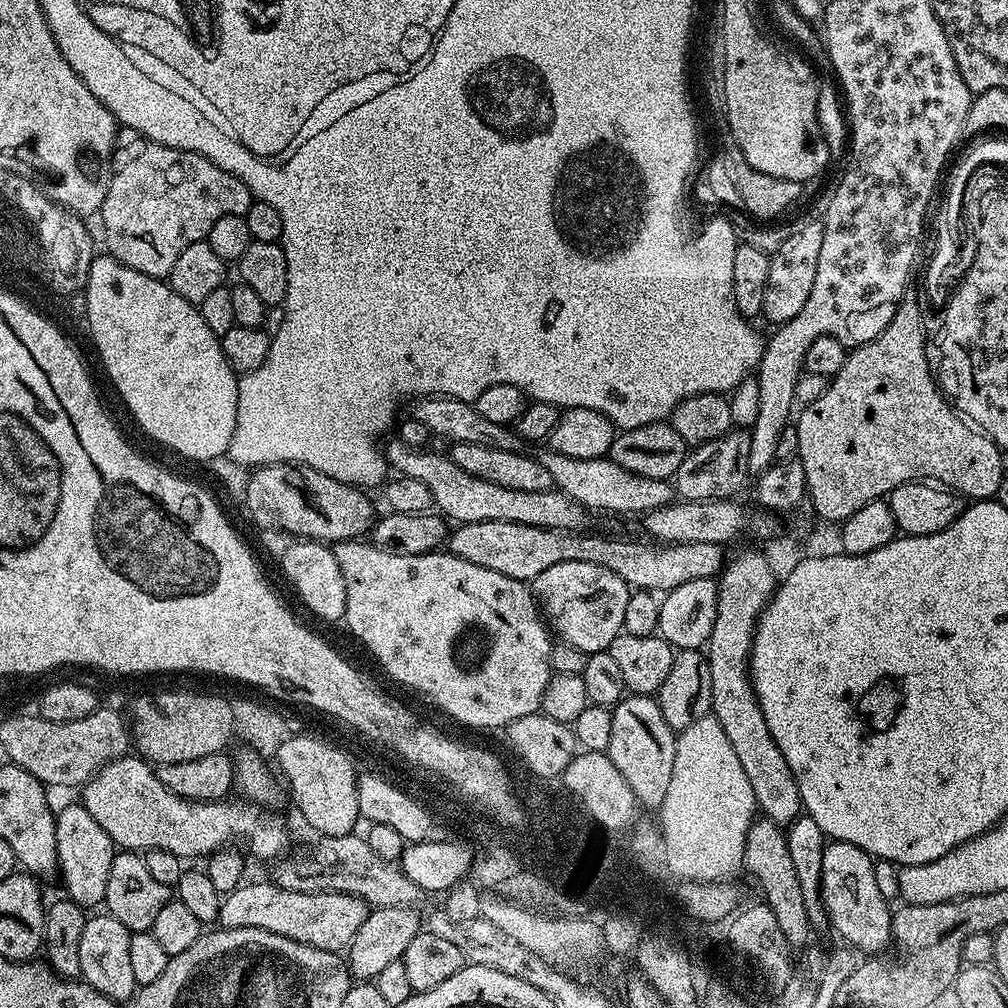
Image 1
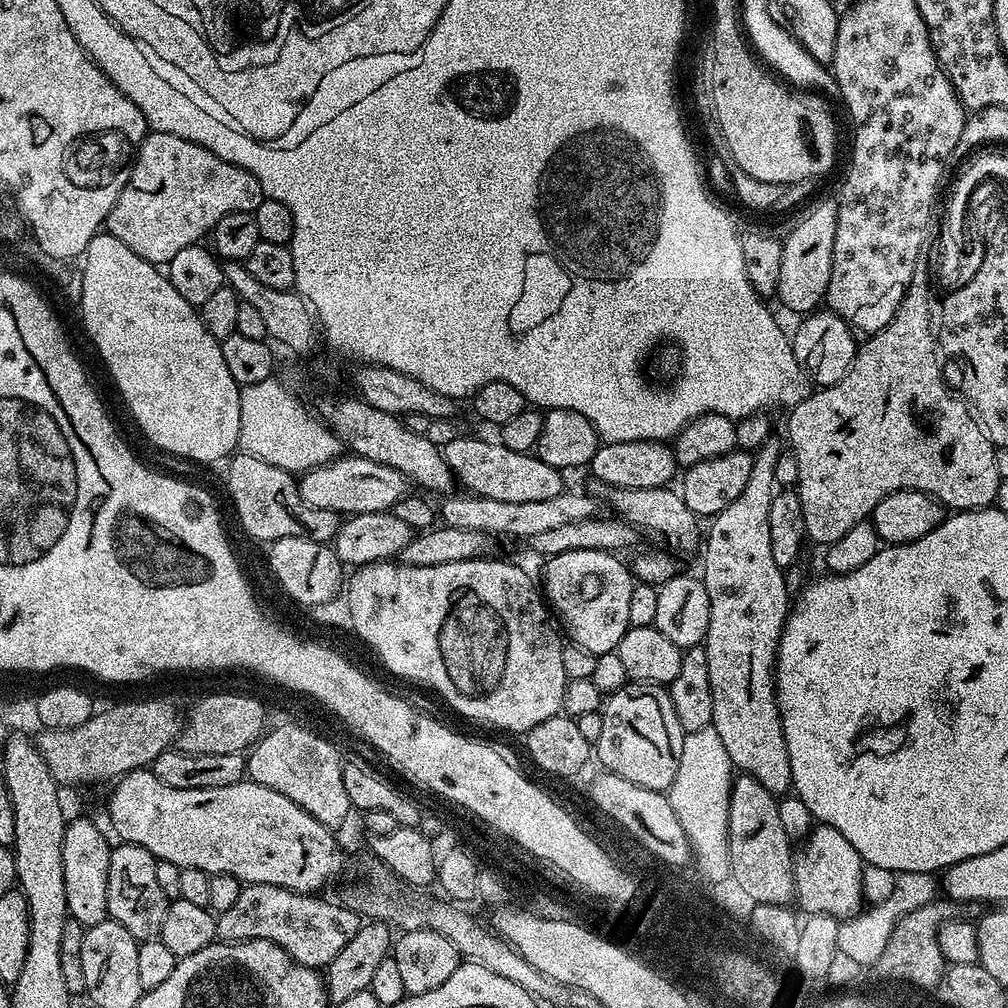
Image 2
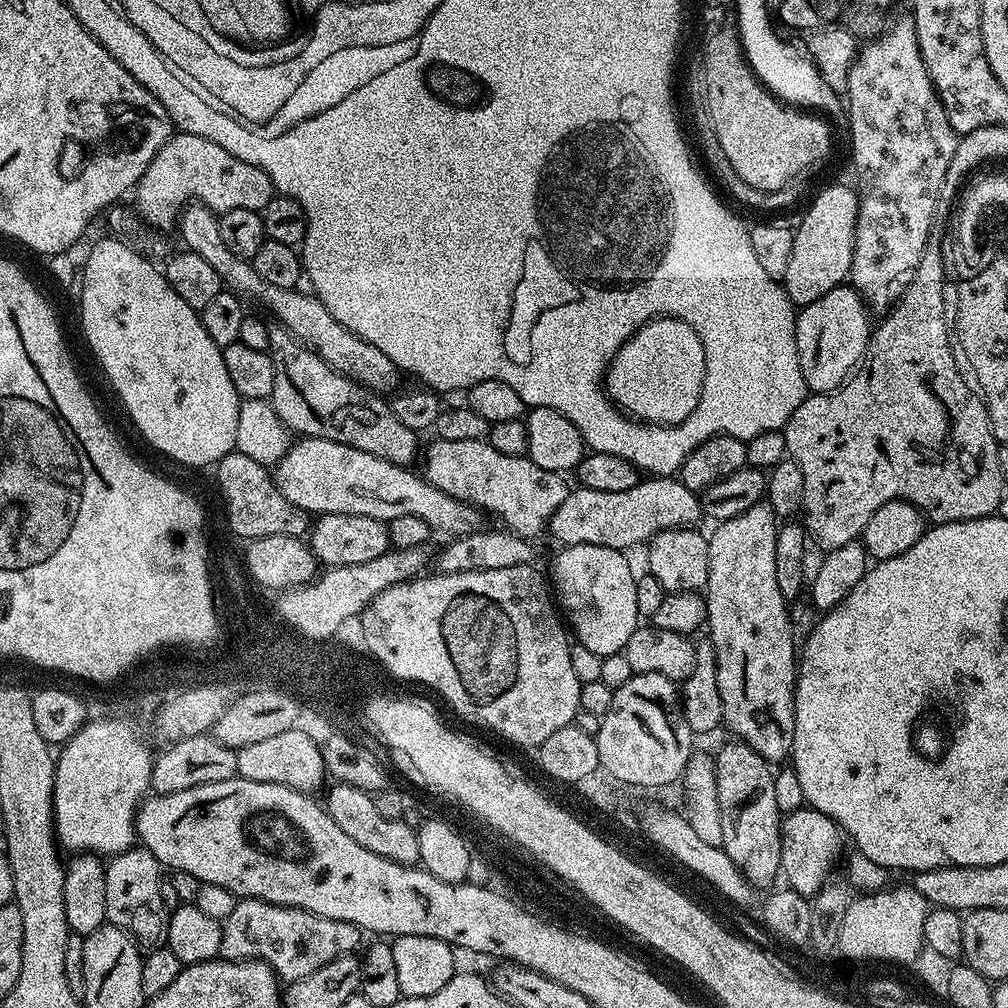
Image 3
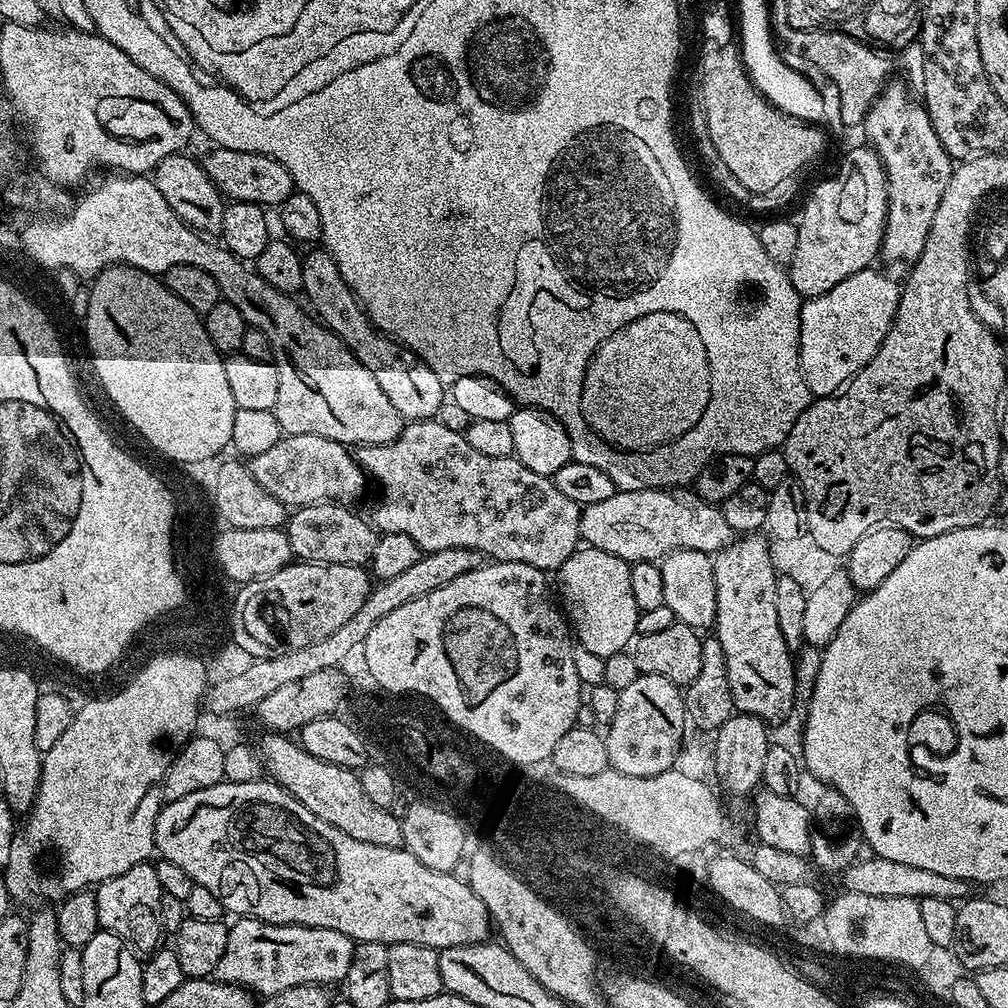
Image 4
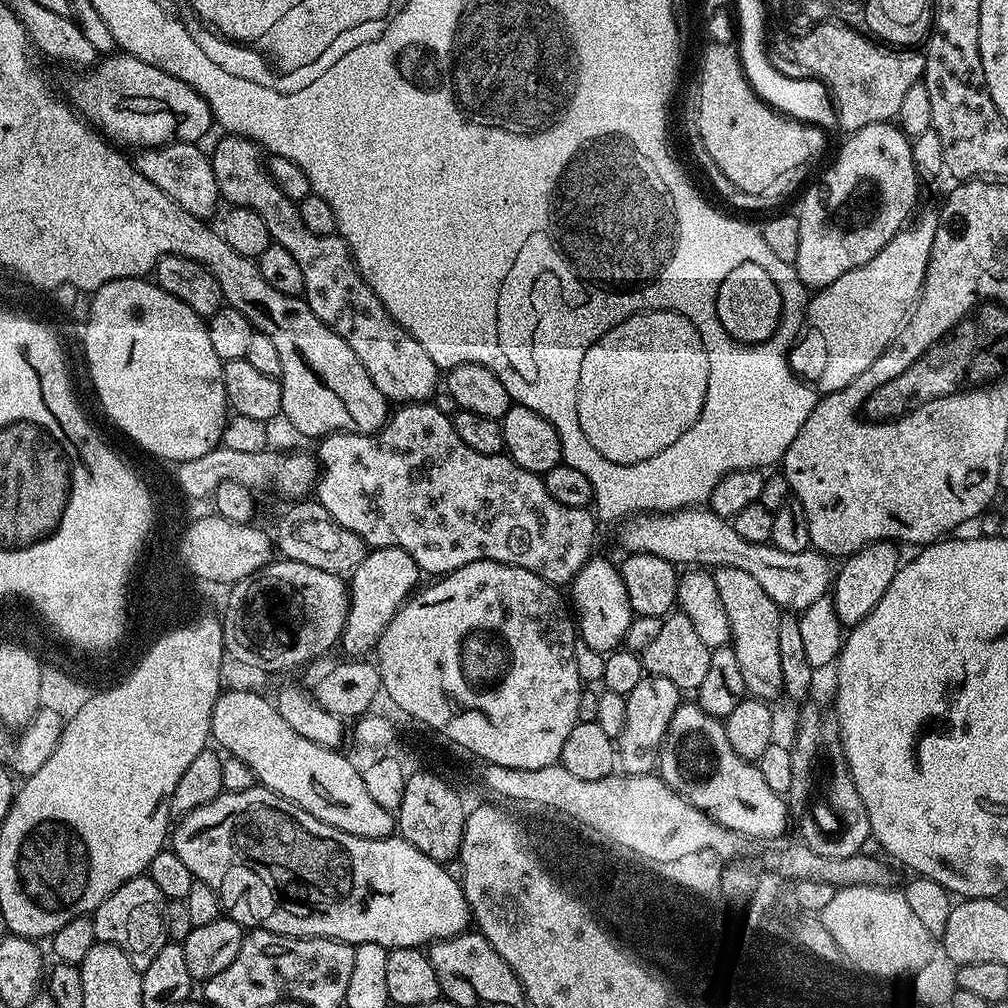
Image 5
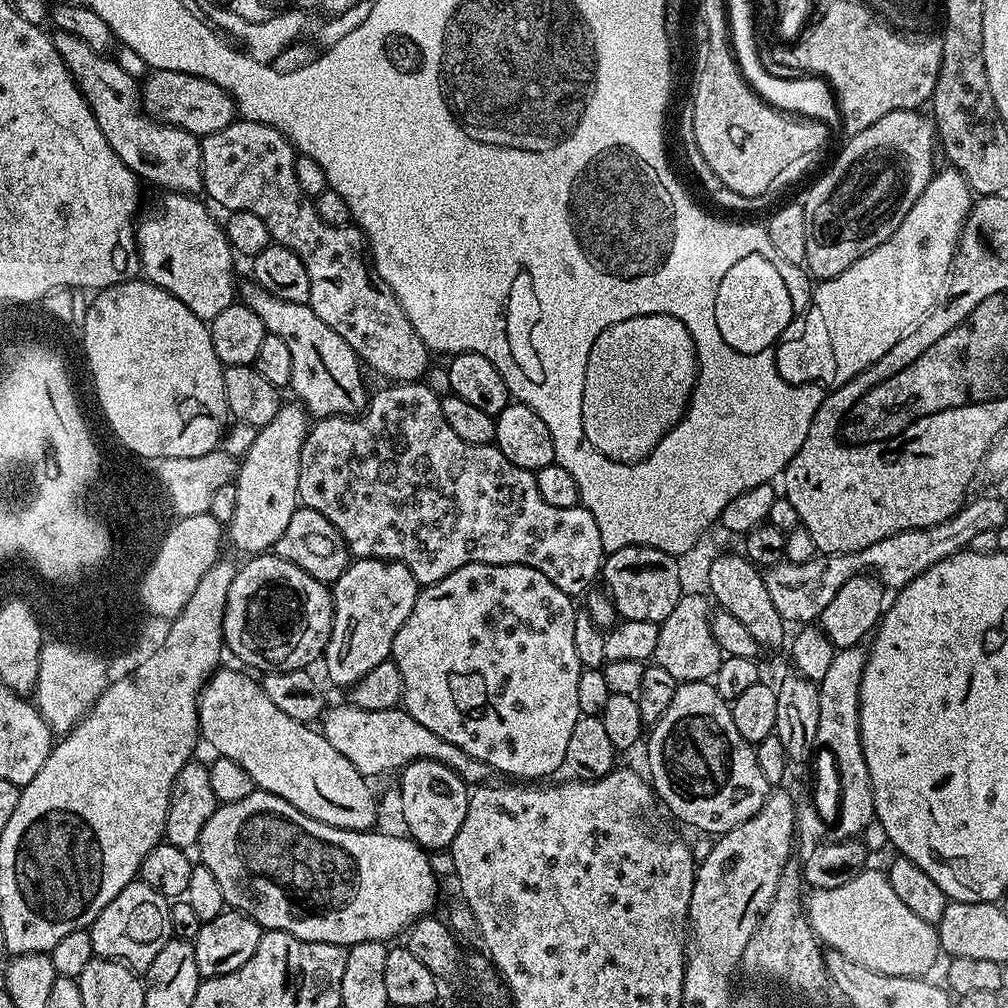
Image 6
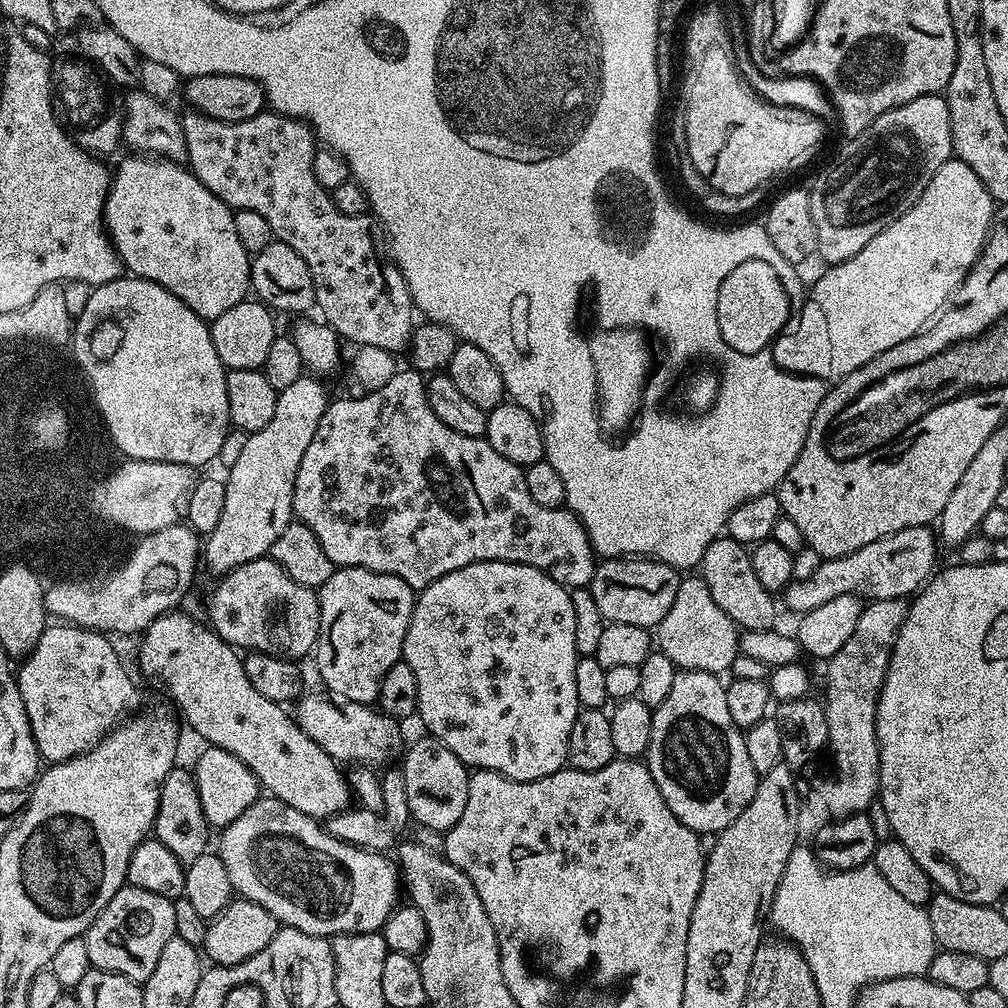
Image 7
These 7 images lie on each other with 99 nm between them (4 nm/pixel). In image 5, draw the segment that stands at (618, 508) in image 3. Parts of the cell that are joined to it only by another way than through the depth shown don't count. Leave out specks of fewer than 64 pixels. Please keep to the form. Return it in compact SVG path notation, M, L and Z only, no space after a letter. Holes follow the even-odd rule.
M707 506L679 508L676 512L650 512L631 517L619 525L620 544L625 553L641 552L658 554L666 562L677 566L703 566L708 570L733 568L746 570L755 578L758 586L770 594L776 607L792 614L803 612L806 606L818 602L818 598L829 595L834 579L829 557L823 552L807 550L800 553L786 553L771 542L758 544L746 542L738 530L727 520L714 514Z

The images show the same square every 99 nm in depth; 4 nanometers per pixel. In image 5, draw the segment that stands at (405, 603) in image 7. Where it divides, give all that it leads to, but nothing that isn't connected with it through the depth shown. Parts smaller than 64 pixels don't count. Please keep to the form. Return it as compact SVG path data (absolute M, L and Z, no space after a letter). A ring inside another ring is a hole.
M386 546L365 551L362 562L350 574L348 584L348 617L338 641L339 647L344 647L345 657L360 658L375 649L380 635L386 630L396 611L417 591L420 579L422 573L418 562L414 562L414 558L406 554L406 550L398 546Z

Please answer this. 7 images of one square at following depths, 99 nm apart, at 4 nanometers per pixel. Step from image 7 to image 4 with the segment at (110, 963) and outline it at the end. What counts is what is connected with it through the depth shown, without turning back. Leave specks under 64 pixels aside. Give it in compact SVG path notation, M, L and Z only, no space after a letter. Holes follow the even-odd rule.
M145 862L130 866L126 874L118 874L109 880L103 880L95 889L98 902L98 922L101 929L112 932L126 941L129 948L140 954L151 954L161 947L160 936L165 935L162 926L162 886L158 886L156 865Z

